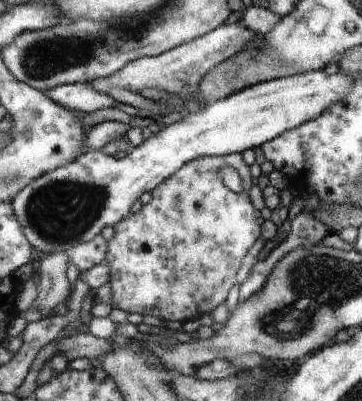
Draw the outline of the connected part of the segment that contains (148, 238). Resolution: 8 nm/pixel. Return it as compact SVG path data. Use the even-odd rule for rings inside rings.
M233 153L224 156L202 156L196 160L192 160L187 163L185 167L182 167L173 176L162 183L159 187L154 188L152 191L152 200L143 206L140 212L130 214L126 216L125 219L120 220L118 224L114 224L114 234L110 240L107 241L106 248L106 259L104 264L108 264L110 268L110 281L109 284L112 286L112 300L110 300L110 305L112 309L119 309L127 313L138 314L141 317L144 316L154 316L162 321L178 321L186 322L192 321L193 319L201 318L204 314L212 314L228 296L230 288L236 284L236 274L238 274L238 268L242 264L242 258L246 256L246 252L254 246L254 242L258 240L258 218L254 218L256 210L252 208L250 200L248 200L248 190L252 186L252 180L250 180L250 172L248 172L248 166L243 162L243 158L240 153ZM228 166L234 168L236 172L240 175L242 179L242 184L244 186L244 191L242 194L234 194L232 190L229 190L224 186L222 178L218 172L220 168Z

